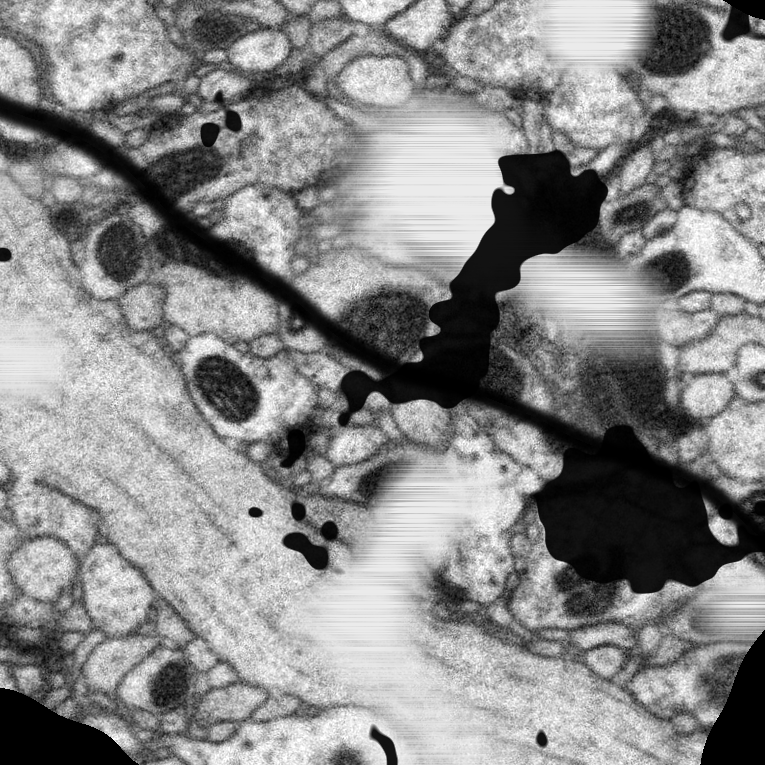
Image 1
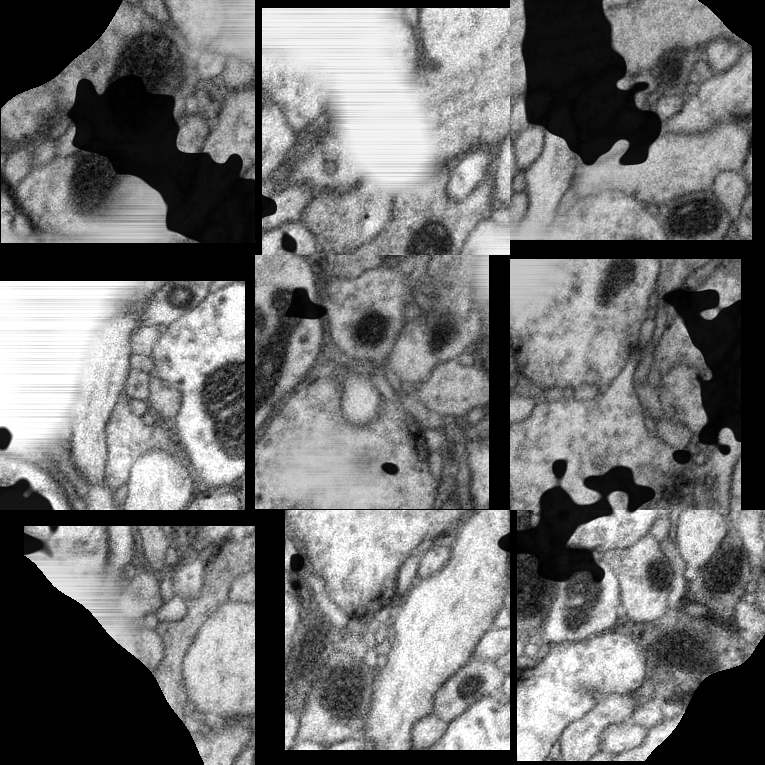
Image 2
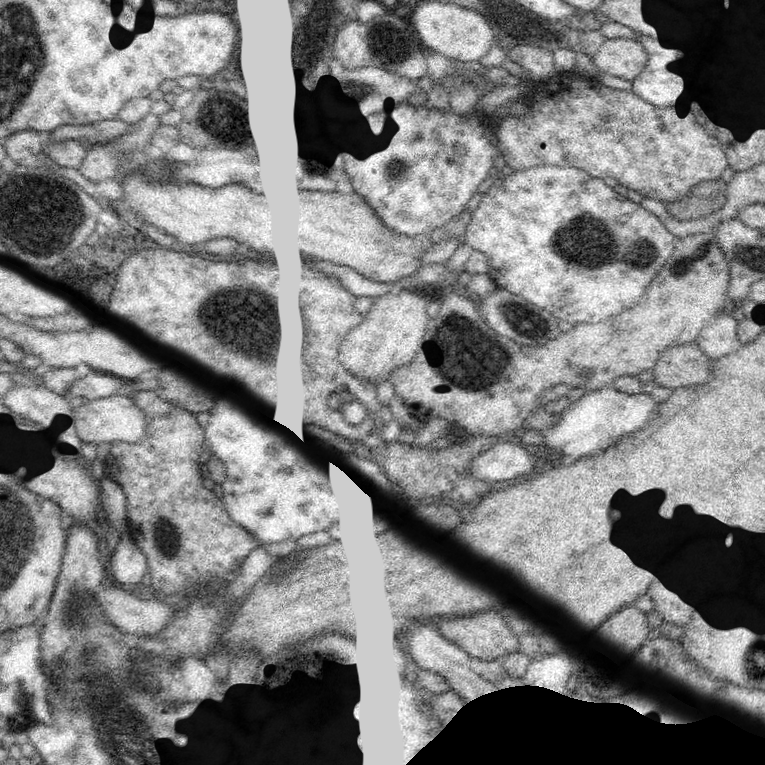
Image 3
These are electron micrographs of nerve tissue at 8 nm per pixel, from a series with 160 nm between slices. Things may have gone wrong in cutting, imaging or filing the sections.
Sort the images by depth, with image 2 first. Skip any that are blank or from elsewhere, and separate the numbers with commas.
2, 3, 1

